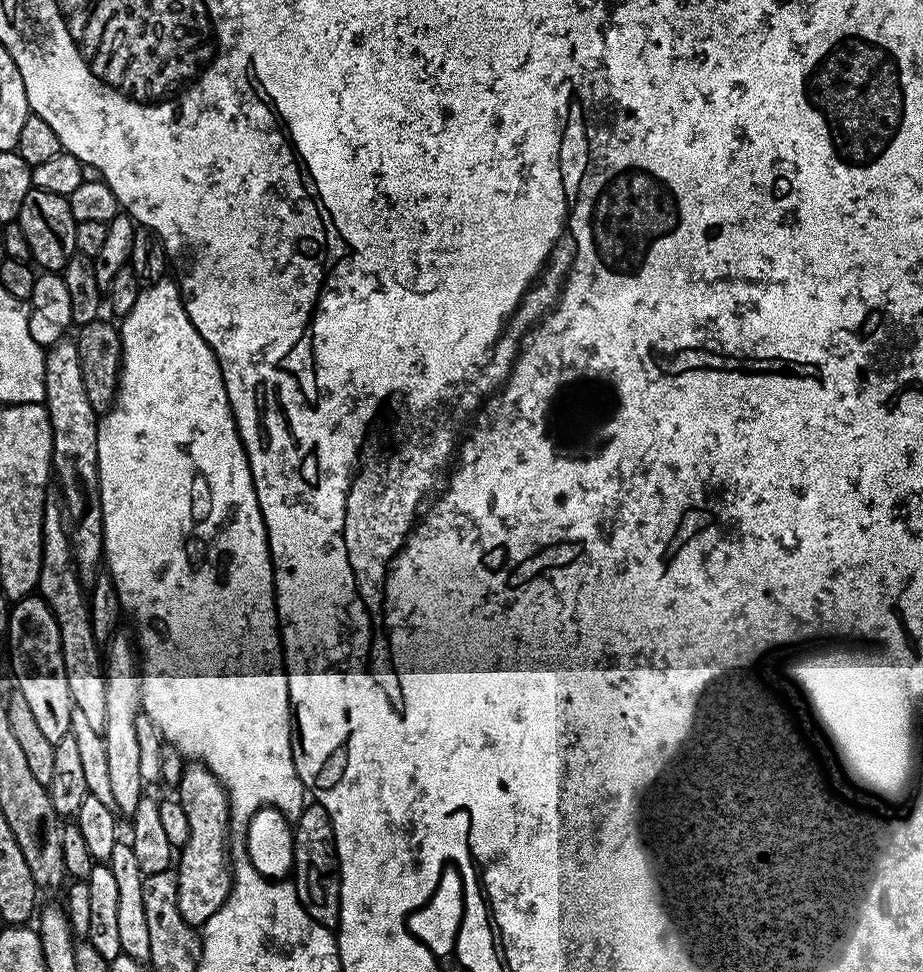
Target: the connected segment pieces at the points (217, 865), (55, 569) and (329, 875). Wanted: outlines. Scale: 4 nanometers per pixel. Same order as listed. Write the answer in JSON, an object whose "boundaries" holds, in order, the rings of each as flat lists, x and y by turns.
{"boundaries":[[[195,762,189,763,181,776,178,799,182,810,186,810,188,837,179,849,174,864,178,882,178,910,182,918,194,926,203,926,226,902,232,889,230,867,230,817,228,796,224,793,219,778,209,768]],[[49,491,44,500,42,522,42,570,38,595,50,606,58,622,58,638,62,638,62,662,66,666,66,683,70,685,72,707,82,710,93,730,103,733,106,726,106,692,104,690,104,665,102,650,91,630,89,597,82,589,82,581,72,557,68,531,64,525,64,506,59,491]],[[315,802,305,803,302,814,292,829,292,870,296,893,310,918,322,926,333,930,340,926,340,863,336,857,336,839,334,838,334,826,330,814,323,806]]]}

